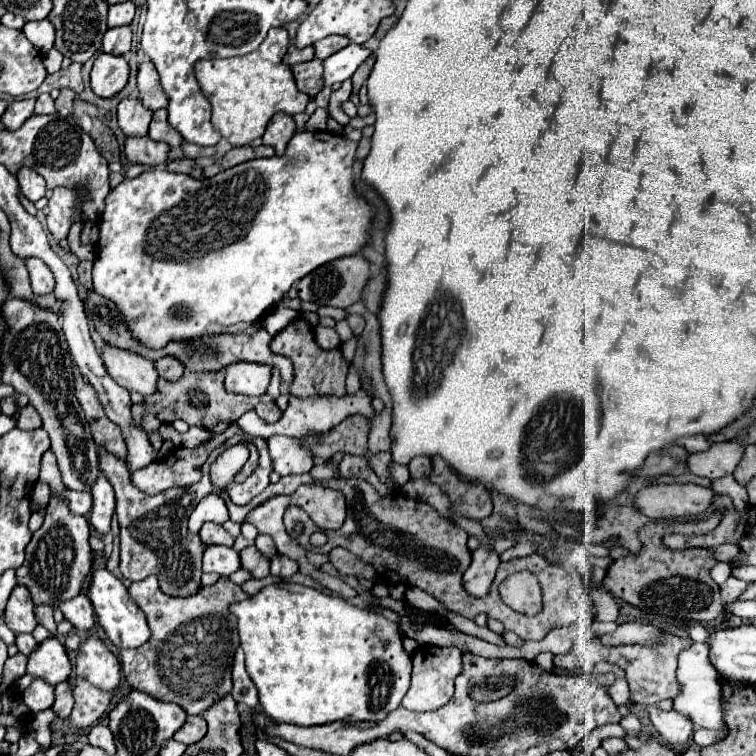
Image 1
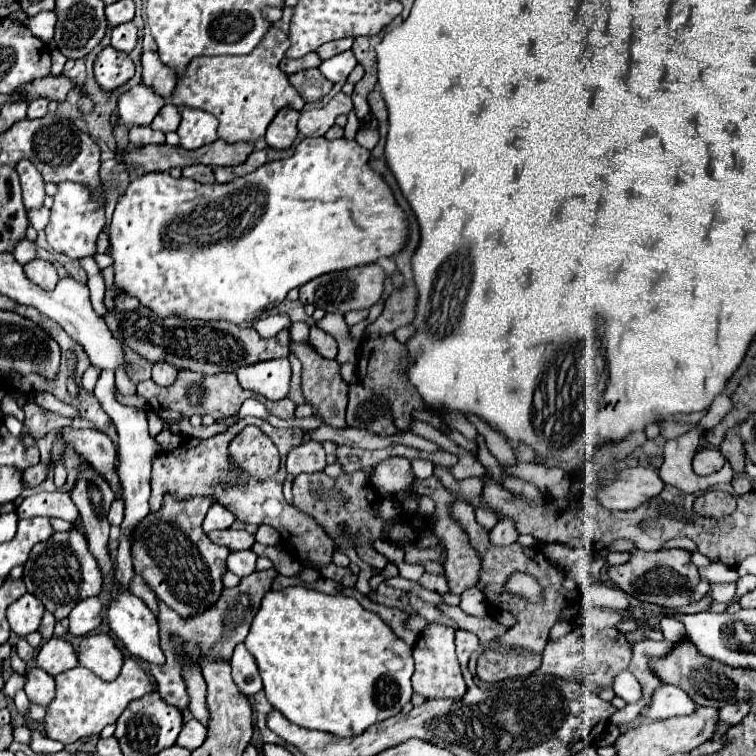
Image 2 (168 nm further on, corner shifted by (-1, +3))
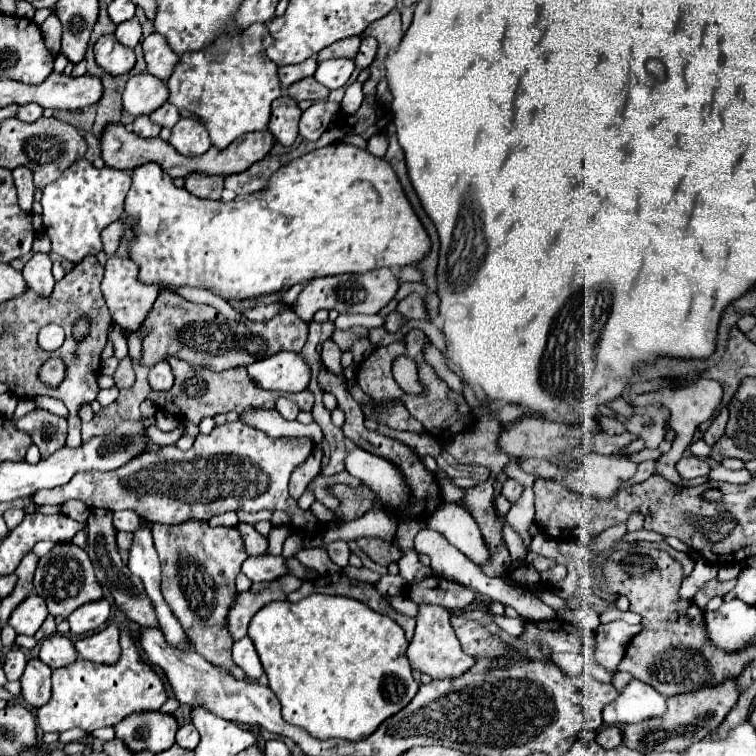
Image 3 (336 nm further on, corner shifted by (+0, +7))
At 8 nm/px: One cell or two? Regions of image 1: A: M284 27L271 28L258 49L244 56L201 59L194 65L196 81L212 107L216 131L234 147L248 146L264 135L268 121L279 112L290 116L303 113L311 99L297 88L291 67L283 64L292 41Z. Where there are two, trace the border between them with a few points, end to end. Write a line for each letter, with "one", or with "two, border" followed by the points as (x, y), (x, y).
A: one

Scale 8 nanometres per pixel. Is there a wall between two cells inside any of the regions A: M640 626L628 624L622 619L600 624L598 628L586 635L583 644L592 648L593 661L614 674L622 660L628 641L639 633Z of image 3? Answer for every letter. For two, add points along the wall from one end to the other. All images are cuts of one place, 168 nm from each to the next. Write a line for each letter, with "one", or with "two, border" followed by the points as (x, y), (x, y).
A: one

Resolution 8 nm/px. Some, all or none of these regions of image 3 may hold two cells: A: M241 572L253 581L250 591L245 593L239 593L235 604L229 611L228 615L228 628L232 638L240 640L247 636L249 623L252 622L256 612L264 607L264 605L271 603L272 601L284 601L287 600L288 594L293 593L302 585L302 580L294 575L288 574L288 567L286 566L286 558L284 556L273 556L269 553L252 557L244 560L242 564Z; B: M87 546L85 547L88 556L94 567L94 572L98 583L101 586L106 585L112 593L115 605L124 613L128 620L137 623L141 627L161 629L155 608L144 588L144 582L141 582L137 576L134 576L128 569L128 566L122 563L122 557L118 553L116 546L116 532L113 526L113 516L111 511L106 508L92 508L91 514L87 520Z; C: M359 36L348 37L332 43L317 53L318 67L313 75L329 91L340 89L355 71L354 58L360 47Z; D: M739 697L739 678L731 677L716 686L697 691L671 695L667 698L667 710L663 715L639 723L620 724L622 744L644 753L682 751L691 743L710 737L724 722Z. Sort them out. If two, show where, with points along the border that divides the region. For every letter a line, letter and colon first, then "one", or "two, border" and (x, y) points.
A: two, border (287, 574), (274, 580), (253, 583)
B: one
C: two, border (352, 59), (335, 57), (321, 60), (318, 63)
D: one

